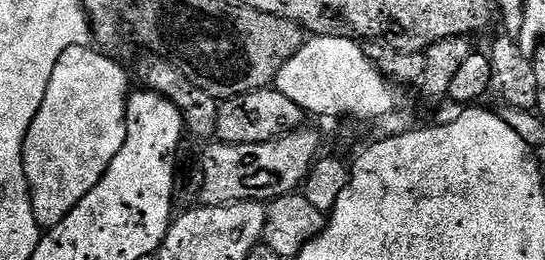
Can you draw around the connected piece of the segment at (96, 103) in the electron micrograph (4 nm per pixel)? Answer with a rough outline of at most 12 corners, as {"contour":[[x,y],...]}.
{"contour":[[59,55],[23,143],[37,224],[58,225],[127,139],[124,67]]}

